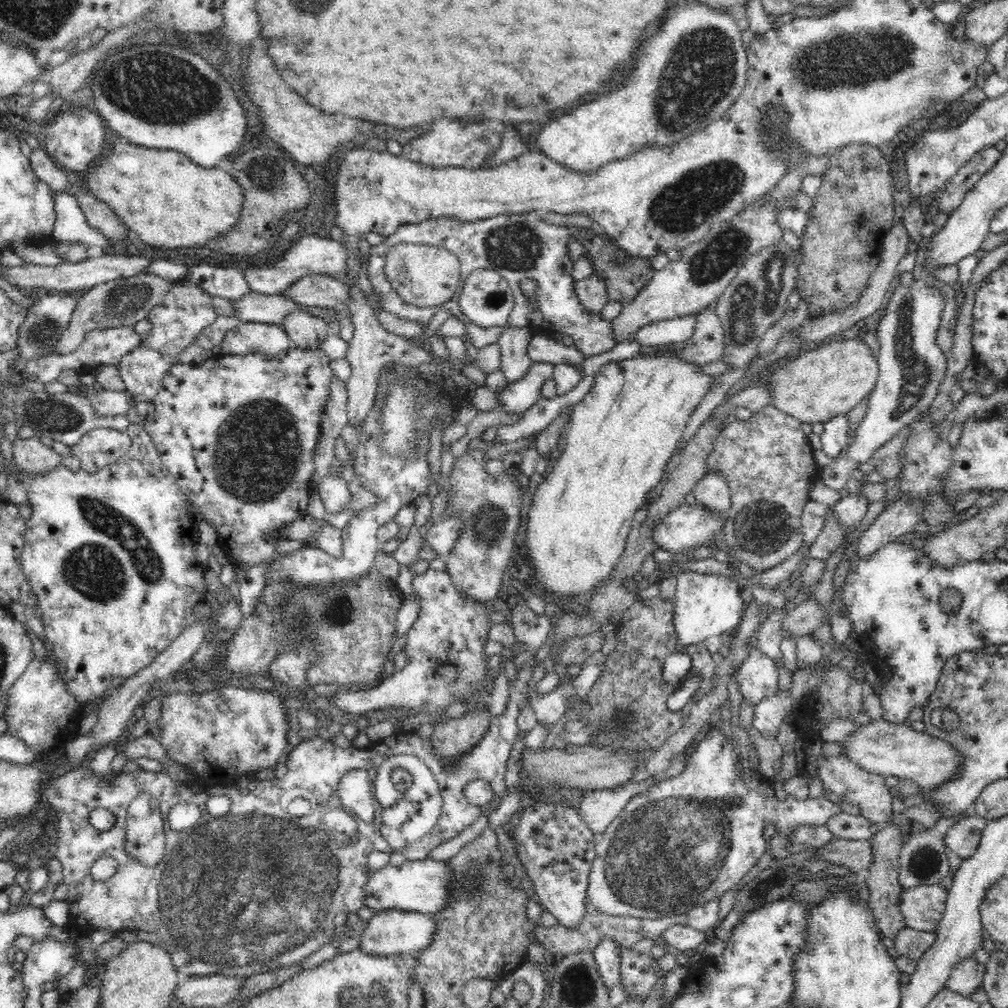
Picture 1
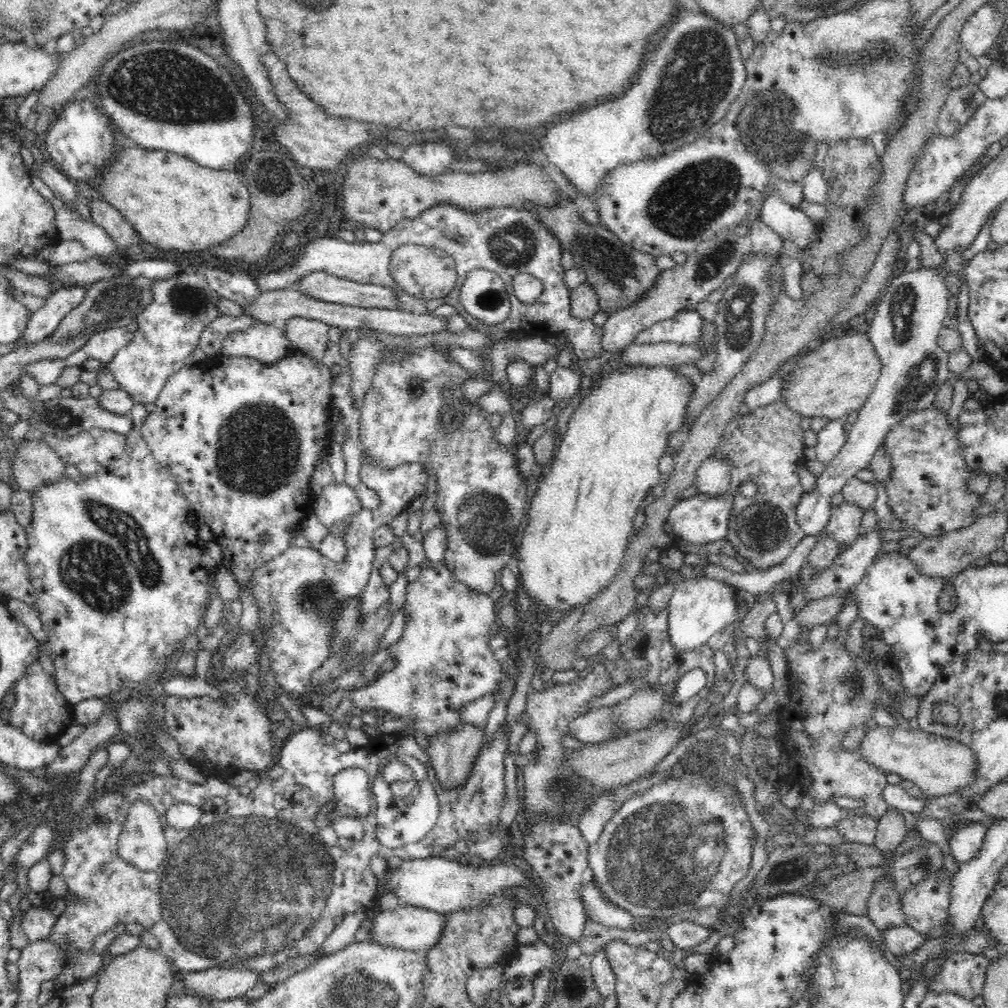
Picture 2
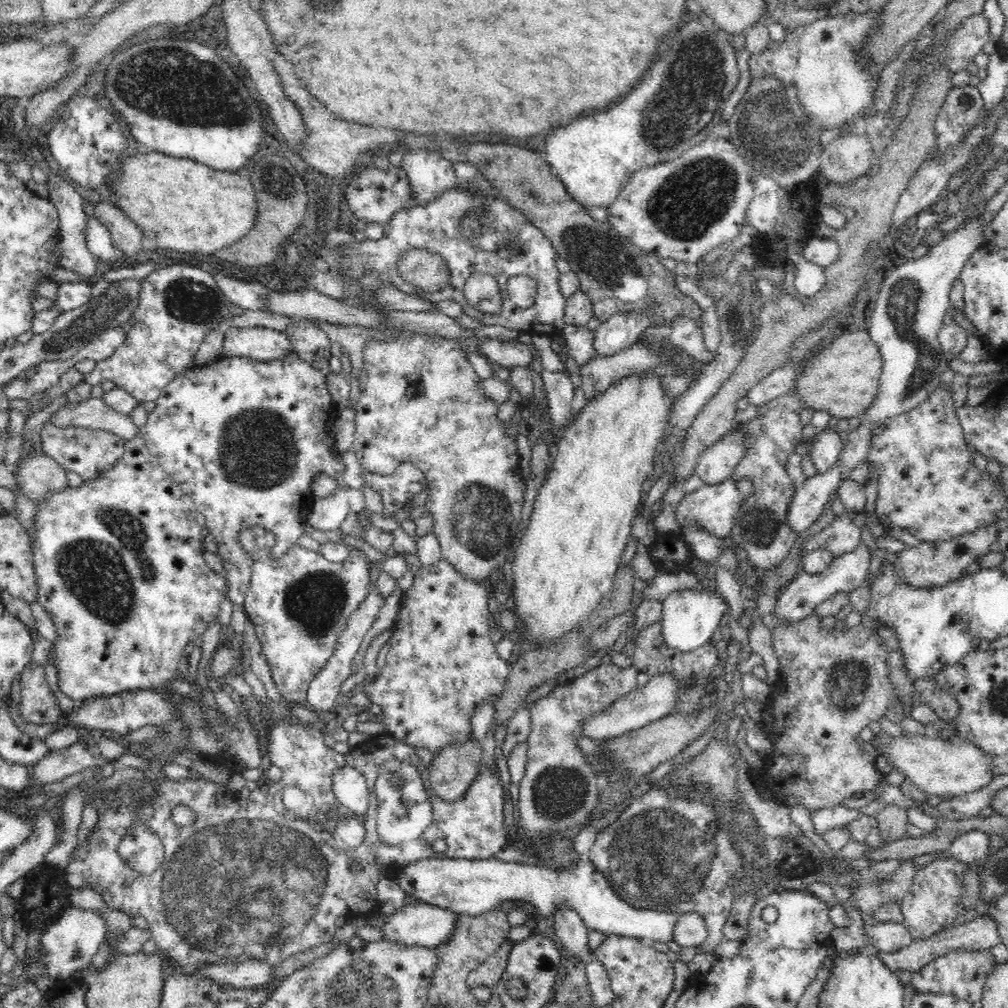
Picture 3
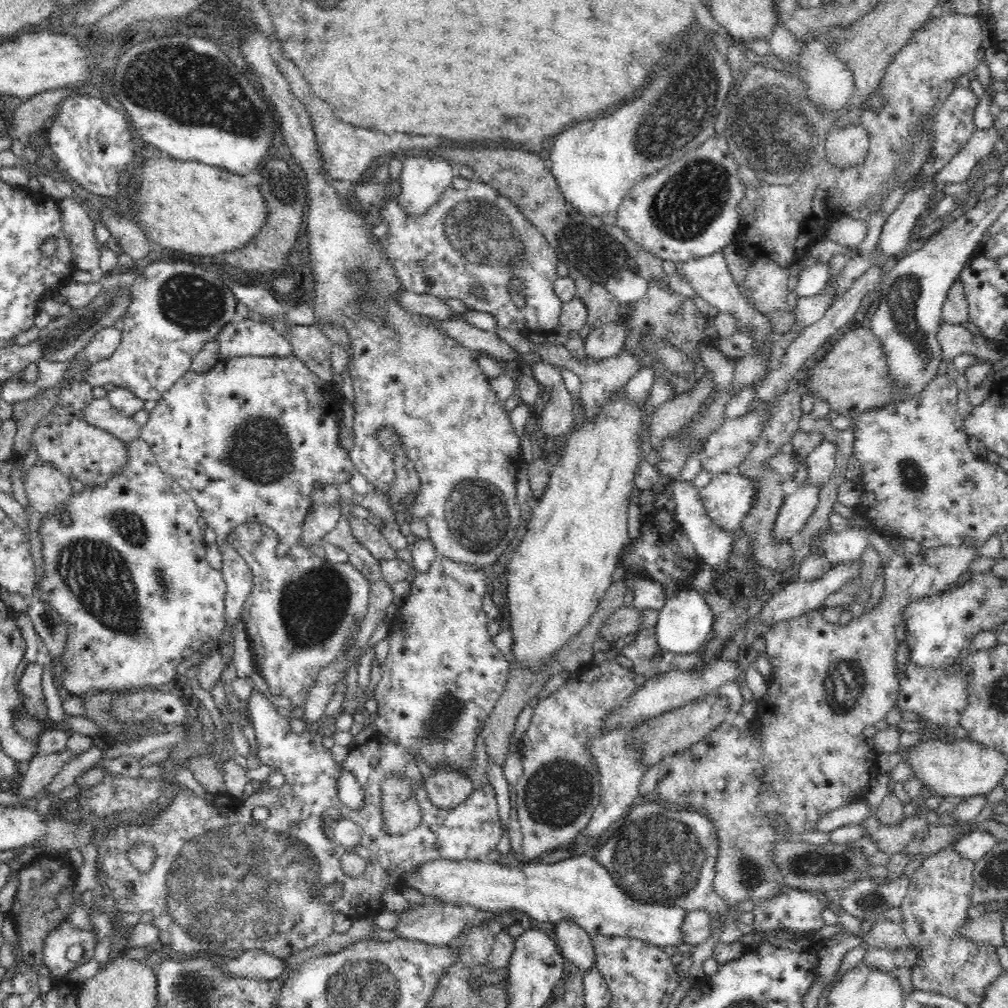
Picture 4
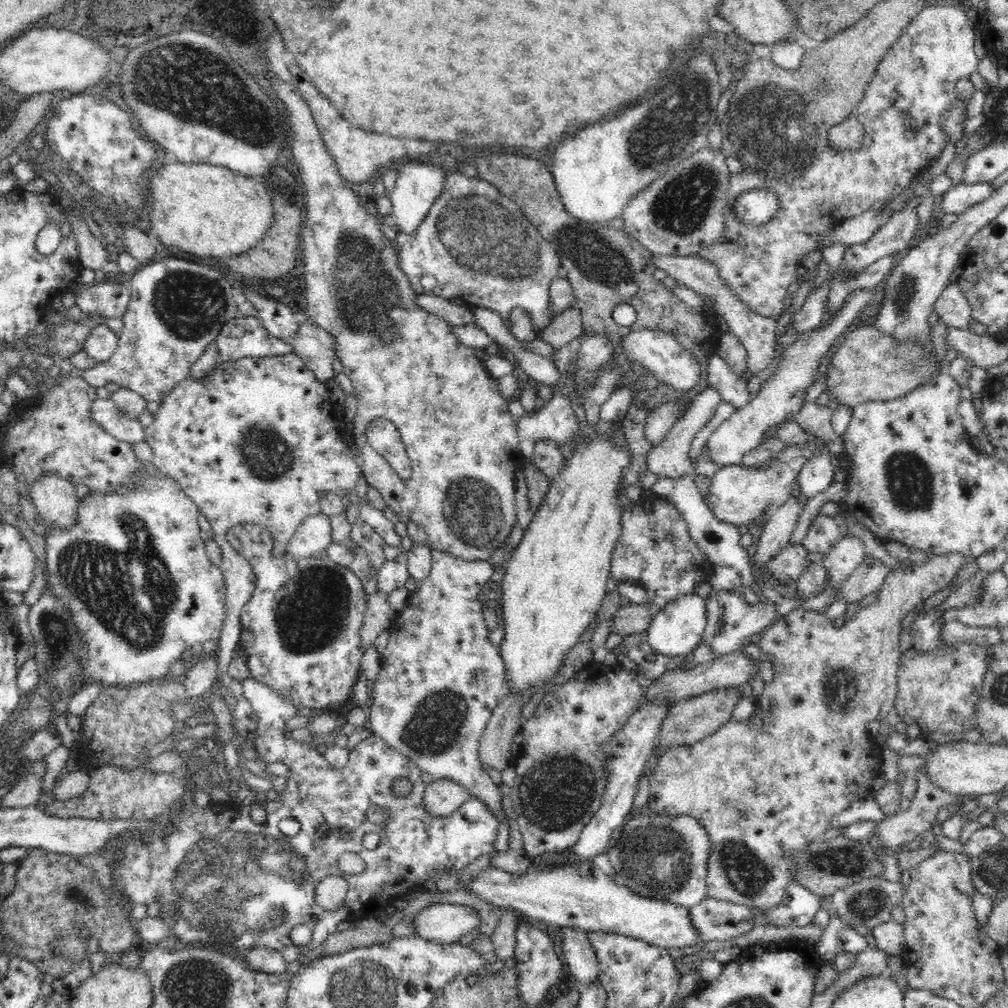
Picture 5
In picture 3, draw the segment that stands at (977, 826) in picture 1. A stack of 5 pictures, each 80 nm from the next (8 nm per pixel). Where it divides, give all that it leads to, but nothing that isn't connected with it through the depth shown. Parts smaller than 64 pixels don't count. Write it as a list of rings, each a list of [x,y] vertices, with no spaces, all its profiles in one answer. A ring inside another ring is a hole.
[[[974,829],[962,832],[956,837],[948,850],[948,854],[958,861],[970,864],[982,860],[988,854],[988,850],[990,850],[990,835]]]

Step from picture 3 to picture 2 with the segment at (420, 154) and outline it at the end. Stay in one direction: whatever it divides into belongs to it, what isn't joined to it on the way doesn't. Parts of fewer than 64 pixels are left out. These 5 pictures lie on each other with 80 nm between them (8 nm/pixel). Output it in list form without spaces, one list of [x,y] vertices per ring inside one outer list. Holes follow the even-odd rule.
[[[438,142],[408,146],[403,149],[403,154],[402,162],[422,176],[444,174],[448,172],[454,160],[462,160],[458,159],[456,153],[452,152],[446,144],[438,144]]]

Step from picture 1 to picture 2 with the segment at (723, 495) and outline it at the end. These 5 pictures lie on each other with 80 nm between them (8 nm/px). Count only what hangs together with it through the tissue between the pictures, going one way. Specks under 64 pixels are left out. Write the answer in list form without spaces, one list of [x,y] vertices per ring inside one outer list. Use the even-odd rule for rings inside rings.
[[[710,455],[698,467],[695,486],[698,494],[712,496],[724,495],[730,491],[730,461],[724,457]]]

